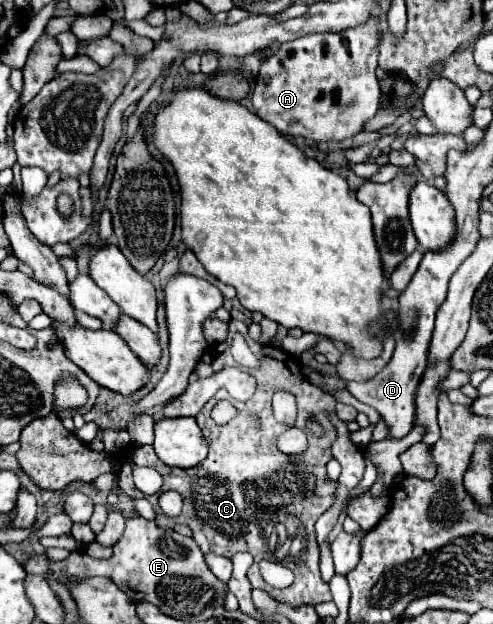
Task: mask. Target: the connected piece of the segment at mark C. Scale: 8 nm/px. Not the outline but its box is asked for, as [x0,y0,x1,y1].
[116,341,338,607]

